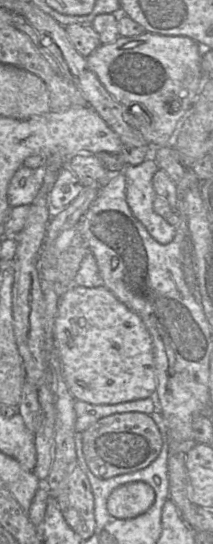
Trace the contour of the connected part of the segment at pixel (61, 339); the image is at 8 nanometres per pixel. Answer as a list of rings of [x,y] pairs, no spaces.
[[[71,286],[59,296],[54,343],[61,359],[64,380],[74,399],[95,405],[117,404],[155,394],[157,384],[151,336],[141,318],[105,286]]]

